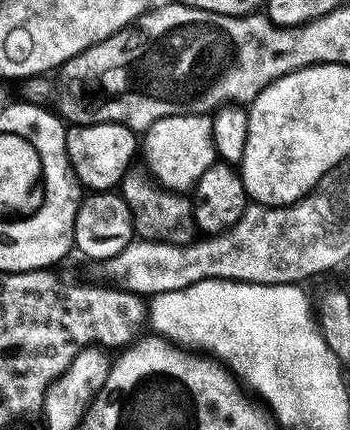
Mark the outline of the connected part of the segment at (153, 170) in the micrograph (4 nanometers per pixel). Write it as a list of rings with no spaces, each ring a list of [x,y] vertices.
[[[190,111],[171,115],[151,123],[149,129],[144,130],[143,140],[139,145],[140,152],[145,153],[145,165],[149,168],[148,176],[152,178],[157,185],[168,191],[189,191],[196,185],[203,171],[211,167],[218,160],[217,148],[213,142],[213,119],[201,111]]]

